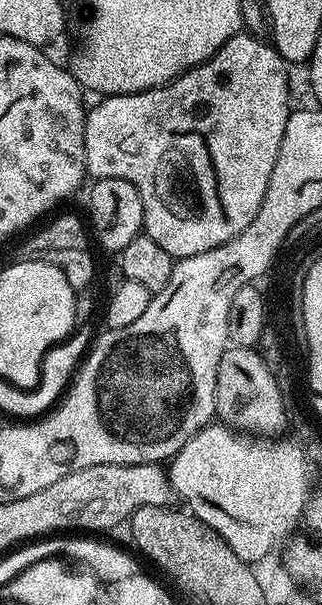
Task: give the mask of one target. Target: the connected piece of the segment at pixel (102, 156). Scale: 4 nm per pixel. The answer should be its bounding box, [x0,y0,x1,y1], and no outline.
[84,31,292,259]

